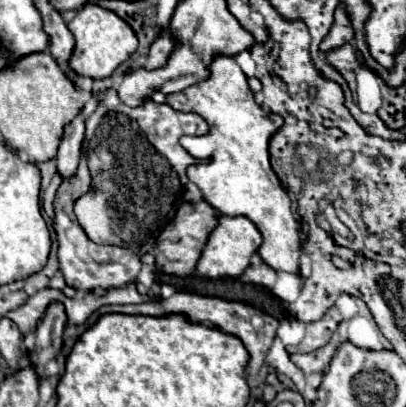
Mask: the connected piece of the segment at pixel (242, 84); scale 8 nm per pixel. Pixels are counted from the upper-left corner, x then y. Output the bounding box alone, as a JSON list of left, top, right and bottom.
[166,55,300,273]

